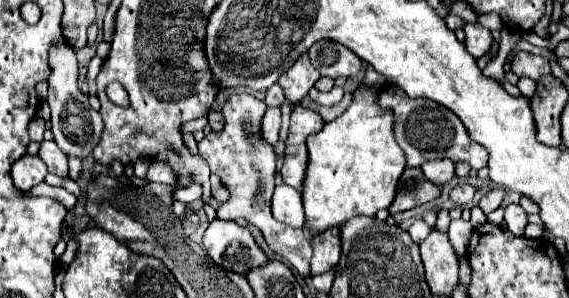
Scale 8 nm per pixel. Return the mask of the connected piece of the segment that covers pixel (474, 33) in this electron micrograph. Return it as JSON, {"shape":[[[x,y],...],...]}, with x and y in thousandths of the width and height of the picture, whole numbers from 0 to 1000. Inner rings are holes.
{"shape":[[[819,74],[815,107],[819,107],[819,141],[815,148],[833,195],[844,195],[861,168],[865,121],[861,121],[858,94],[844,87],[840,74]]]}

